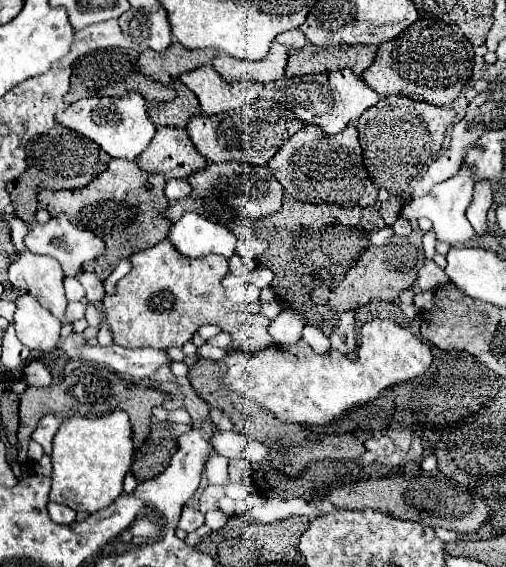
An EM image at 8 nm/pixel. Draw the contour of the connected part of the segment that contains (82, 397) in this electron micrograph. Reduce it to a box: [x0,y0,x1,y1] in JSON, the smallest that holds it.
[18,363,166,465]

